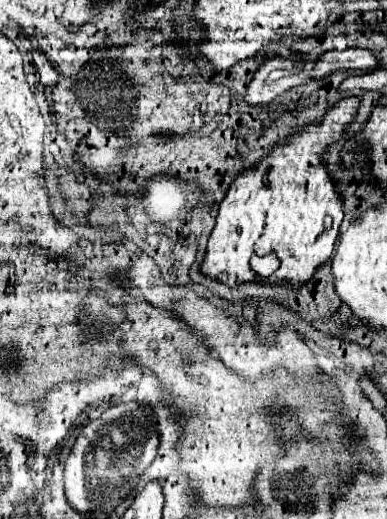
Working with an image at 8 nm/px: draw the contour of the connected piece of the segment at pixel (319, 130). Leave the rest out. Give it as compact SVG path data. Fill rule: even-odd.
M358 98L340 100L326 112L322 124L306 126L300 134L292 136L288 144L276 146L256 168L236 178L236 184L232 184L220 204L216 226L208 238L206 254L200 264L204 276L232 288L242 282L258 282L250 270L250 258L274 252L280 258L280 266L266 280L268 284L300 288L312 280L314 272L332 256L344 218L340 194L322 164L322 154L356 116L358 104ZM326 214L334 220L328 232L324 232Z

